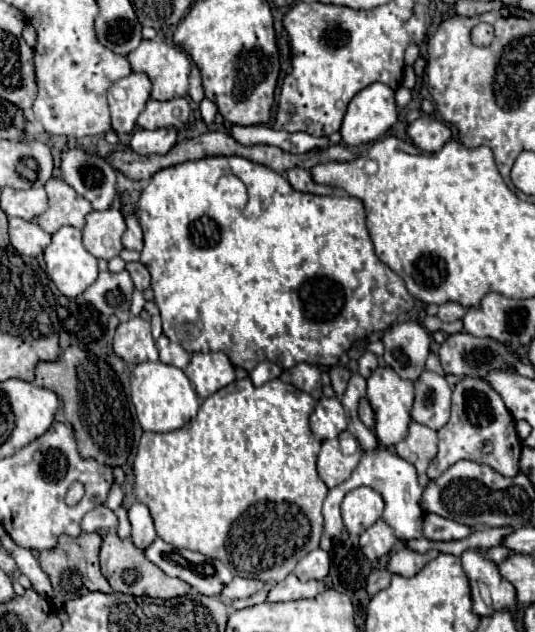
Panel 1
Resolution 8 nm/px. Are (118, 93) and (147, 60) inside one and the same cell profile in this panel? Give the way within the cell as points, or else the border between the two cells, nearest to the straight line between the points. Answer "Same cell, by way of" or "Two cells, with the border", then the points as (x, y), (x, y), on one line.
Two cells, with the border (132, 72), (142, 72), (142, 74), (145, 74), (147, 75), (147, 77), (149, 77), (150, 82), (152, 83), (152, 91), (150, 94), (150, 98)

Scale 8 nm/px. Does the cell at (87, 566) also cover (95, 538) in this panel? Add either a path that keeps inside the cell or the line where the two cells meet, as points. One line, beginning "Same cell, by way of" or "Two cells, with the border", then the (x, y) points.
Same cell, by way of (82, 554)

